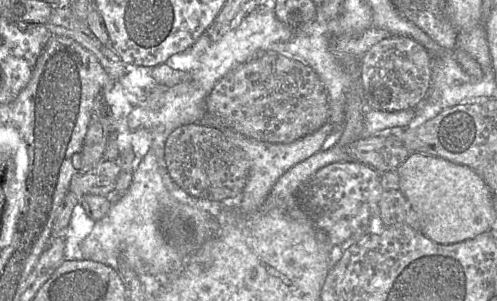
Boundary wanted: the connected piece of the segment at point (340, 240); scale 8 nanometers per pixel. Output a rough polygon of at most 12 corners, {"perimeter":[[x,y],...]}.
{"perimeter":[[360,162],[319,169],[295,201],[332,246],[368,233],[381,175]]}

